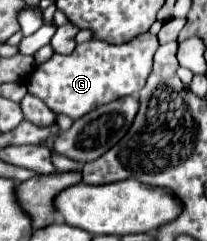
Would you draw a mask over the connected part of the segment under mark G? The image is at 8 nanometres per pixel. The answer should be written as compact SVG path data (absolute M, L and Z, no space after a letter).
M152 33L138 35L136 39L112 45L104 41L88 41L78 45L70 55L52 55L46 63L38 65L26 81L28 93L42 99L50 111L68 115L72 121L84 117L108 101L116 101L126 95L138 93L152 69L152 57L160 41Z

